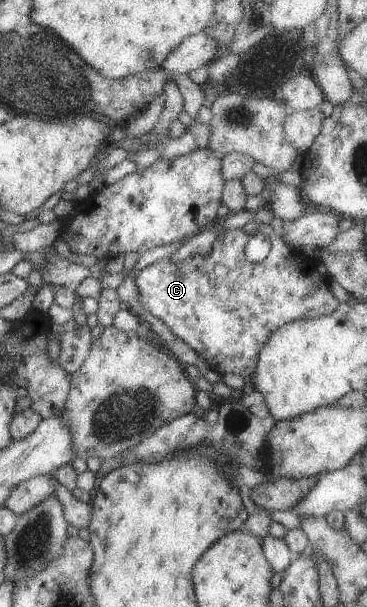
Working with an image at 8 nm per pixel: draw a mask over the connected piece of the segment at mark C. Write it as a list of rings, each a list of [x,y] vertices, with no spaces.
[[[240,228],[228,230],[206,253],[186,257],[176,263],[172,263],[170,257],[162,257],[134,278],[144,309],[161,320],[173,335],[190,343],[203,363],[221,375],[234,373],[247,380],[253,377],[260,349],[268,343],[272,331],[290,321],[306,321],[332,313],[339,304],[330,291],[327,275],[316,255],[306,256],[299,249],[291,248],[280,235],[272,234],[268,257],[254,263],[248,261],[244,253],[250,236]]]

